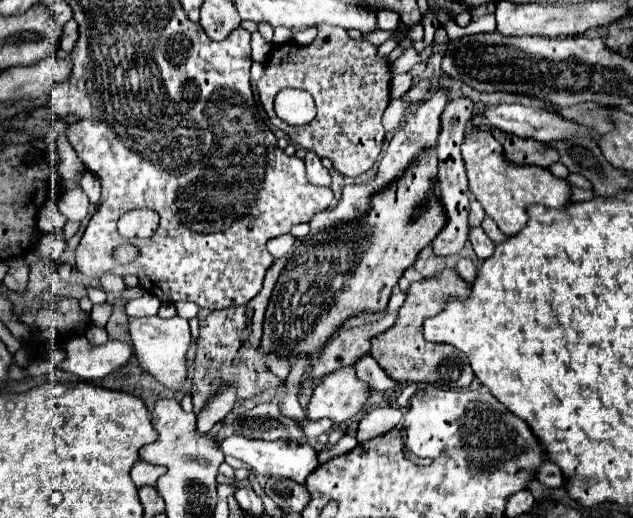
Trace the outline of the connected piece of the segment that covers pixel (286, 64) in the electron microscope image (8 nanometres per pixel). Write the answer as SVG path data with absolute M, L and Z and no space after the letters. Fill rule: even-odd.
M321 23L317 31L315 41L309 45L283 43L269 53L265 75L257 81L259 103L263 105L271 125L287 133L291 143L315 151L321 159L329 159L341 175L357 177L367 173L381 153L385 139L381 117L391 99L387 93L391 83L391 65L387 57L379 55L377 45L369 41L353 41L343 27ZM283 87L309 91L315 99L317 115L307 127L291 127L275 115L273 99Z

